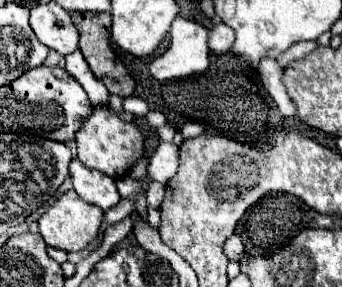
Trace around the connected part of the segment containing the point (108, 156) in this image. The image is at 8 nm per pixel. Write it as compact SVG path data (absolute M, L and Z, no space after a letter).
M93 106L91 114L83 118L83 126L77 130L75 140L79 140L79 160L93 170L99 170L113 180L125 178L131 166L145 154L145 138L133 122L121 120L107 106Z

